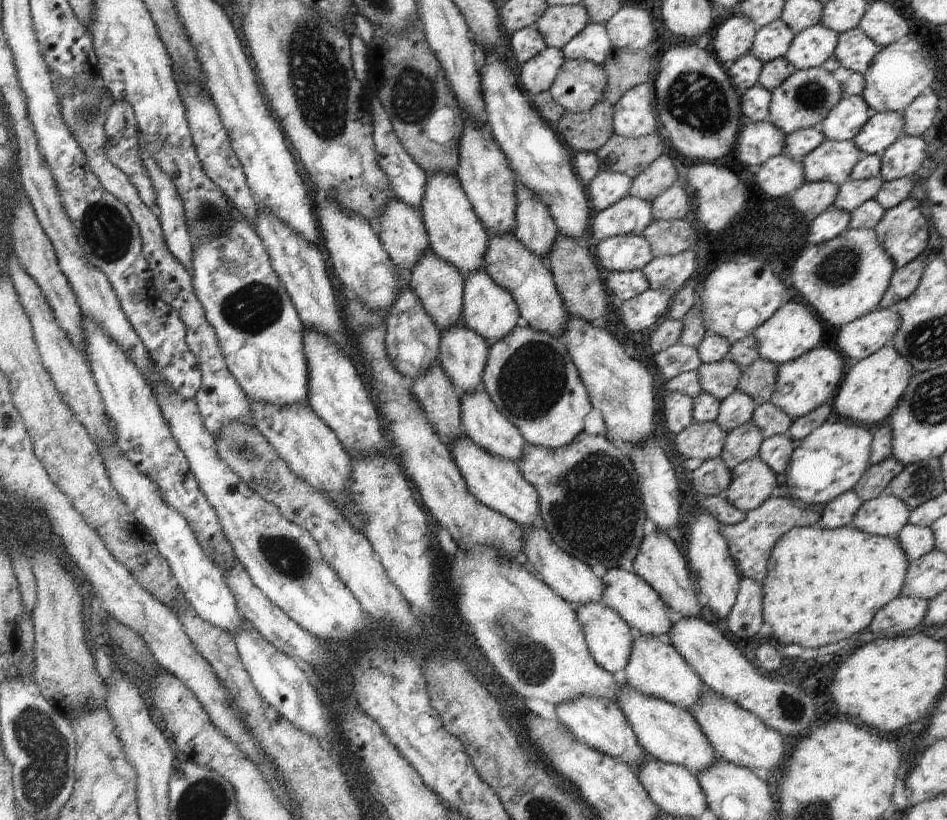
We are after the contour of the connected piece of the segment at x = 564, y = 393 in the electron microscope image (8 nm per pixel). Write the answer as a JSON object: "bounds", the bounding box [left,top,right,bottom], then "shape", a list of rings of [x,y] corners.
{"bounds":[483,323,592,450],"shape":[[[522,323],[506,338],[489,345],[488,353],[483,389],[527,445],[556,450],[570,445],[584,431],[584,419],[592,404],[561,340]]]}

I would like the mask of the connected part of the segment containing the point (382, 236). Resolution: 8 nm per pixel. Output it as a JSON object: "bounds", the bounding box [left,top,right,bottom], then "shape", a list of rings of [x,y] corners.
{"bounds":[374,197,431,271],"shape":[[[396,197],[386,204],[382,214],[375,219],[374,226],[377,229],[376,234],[382,242],[384,251],[388,254],[393,264],[404,268],[406,271],[411,271],[414,268],[414,264],[418,262],[418,258],[422,258],[424,252],[431,250],[421,214],[416,212],[414,208],[410,208],[408,204],[400,202]]]}

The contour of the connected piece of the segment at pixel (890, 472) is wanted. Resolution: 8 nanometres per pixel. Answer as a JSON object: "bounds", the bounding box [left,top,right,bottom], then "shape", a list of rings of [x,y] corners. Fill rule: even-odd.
{"bounds":[854,455,904,501],"shape":[[[891,455],[883,462],[870,465],[856,486],[854,492],[864,501],[870,501],[887,492],[890,482],[904,470],[904,464]]]}

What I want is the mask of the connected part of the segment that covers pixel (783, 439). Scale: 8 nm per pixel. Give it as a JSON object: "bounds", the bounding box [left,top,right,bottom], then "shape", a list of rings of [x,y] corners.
{"bounds":[758,435,797,475],"shape":[[[775,435],[763,440],[758,457],[768,464],[776,475],[785,474],[796,445],[797,443],[792,441],[790,436]]]}

